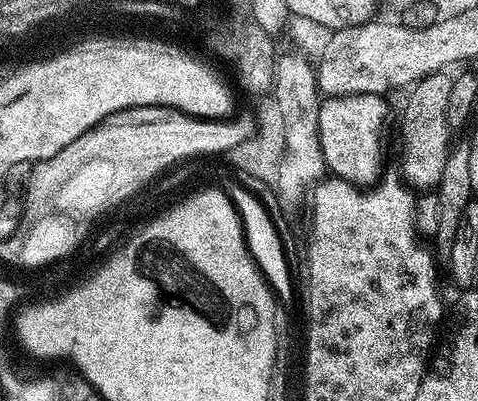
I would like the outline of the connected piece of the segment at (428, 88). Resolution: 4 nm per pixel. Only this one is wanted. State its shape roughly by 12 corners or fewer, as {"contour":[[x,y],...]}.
{"contour":[[452,74],[416,81],[403,109],[403,174],[441,183],[453,131]]}

